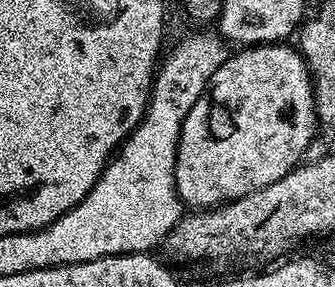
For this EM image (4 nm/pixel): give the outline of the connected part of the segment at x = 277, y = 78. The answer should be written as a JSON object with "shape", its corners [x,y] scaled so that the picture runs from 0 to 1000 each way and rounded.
{"shape":[[[806,143],[770,150],[761,164],[719,164],[687,188],[642,240],[630,282],[618,296],[612,321],[570,366],[570,394],[546,422],[546,449],[534,477],[528,509],[528,557],[522,561],[522,645],[528,648],[528,683],[540,690],[543,711],[564,728],[621,728],[657,721],[663,707],[690,707],[713,686],[737,686],[737,672],[761,672],[761,659],[797,659],[797,645],[821,645],[833,617],[857,617],[878,582],[890,578],[913,551],[910,523],[934,498],[934,467],[952,456],[946,425],[946,369],[934,352],[934,282],[922,268],[922,230],[910,223],[910,206],[884,160],[860,164],[866,153],[851,143]]]}

